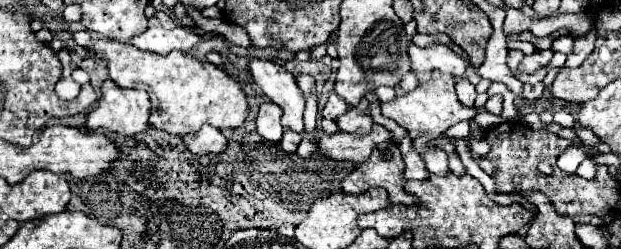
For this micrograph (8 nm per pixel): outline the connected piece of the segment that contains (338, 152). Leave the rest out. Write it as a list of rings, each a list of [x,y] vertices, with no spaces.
[[[375,125],[369,135],[351,135],[351,133],[333,133],[333,135],[323,135],[319,143],[319,151],[323,155],[329,155],[331,159],[337,161],[353,161],[353,163],[363,163],[367,155],[371,155],[373,147],[379,143],[391,141],[393,135],[381,127]]]

